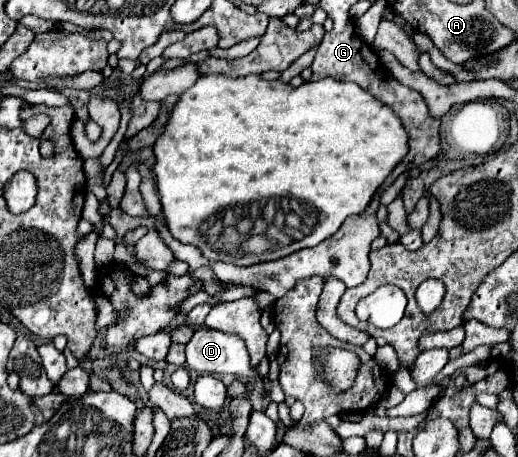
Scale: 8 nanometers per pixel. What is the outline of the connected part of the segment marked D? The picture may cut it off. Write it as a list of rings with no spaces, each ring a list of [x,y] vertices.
[[[199,327],[187,343],[187,367],[199,373],[233,373],[245,381],[257,375],[249,367],[249,355],[243,339],[233,333]]]

